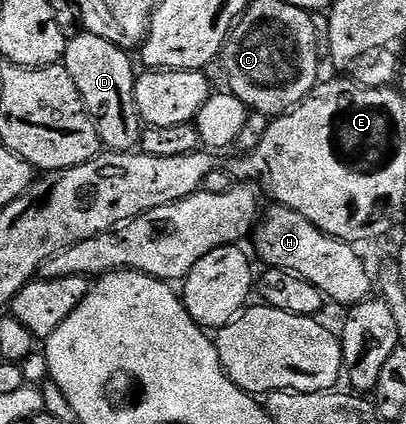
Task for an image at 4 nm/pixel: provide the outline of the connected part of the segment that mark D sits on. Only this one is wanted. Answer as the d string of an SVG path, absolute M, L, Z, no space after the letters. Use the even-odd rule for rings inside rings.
M81 30L77 36L71 37L64 45L62 66L74 78L74 86L78 86L78 94L98 130L101 145L109 152L131 152L139 145L142 121L138 114L138 106L134 102L134 86L137 69L132 69L132 60L125 49L114 42L106 42L106 38L98 38L98 34Z

